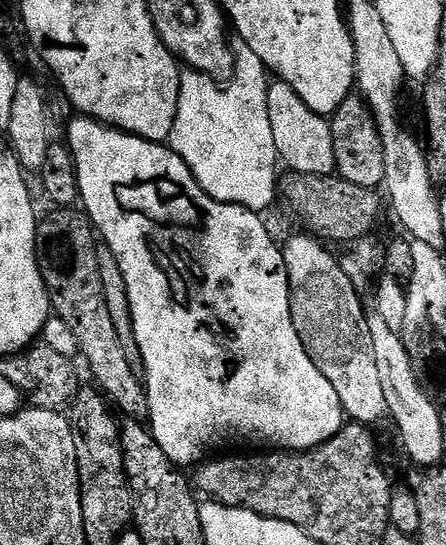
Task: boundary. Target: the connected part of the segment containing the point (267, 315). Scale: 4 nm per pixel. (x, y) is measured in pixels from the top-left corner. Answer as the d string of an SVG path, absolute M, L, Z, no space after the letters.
M74 116L70 127L66 130L65 145L69 146L70 154L76 164L78 173L78 193L80 206L87 218L90 219L101 241L109 246L120 264L120 272L124 272L124 284L128 288L128 304L130 315L134 321L134 335L136 344L140 348L140 356L144 360L146 369L145 387L148 396L150 416L148 425L150 435L164 448L164 456L172 460L179 468L197 467L213 455L225 444L226 438L238 438L241 434L251 434L254 438L266 438L267 447L277 448L282 452L296 450L311 450L323 446L332 436L342 431L344 425L344 411L340 404L340 396L336 396L336 388L328 384L324 372L312 364L312 356L300 344L300 336L296 336L296 324L292 324L290 311L290 285L288 284L288 268L284 264L282 246L274 243L270 230L261 222L255 211L244 206L233 206L227 202L218 202L192 176L188 164L178 153L170 149L169 145L161 142L149 142L146 138L138 138L128 134L97 118Z

